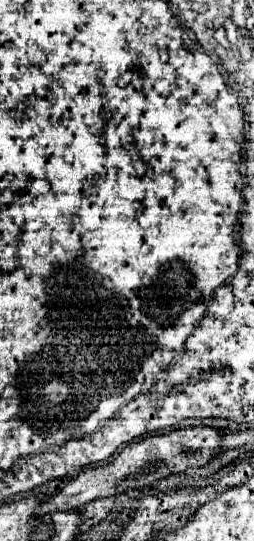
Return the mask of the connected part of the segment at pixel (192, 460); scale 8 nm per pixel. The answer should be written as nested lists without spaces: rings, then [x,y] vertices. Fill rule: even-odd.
[[[181,428],[181,430],[171,430],[167,434],[161,436],[151,436],[145,438],[141,442],[135,442],[131,446],[127,446],[117,458],[115,462],[107,462],[89,470],[79,472],[77,478],[73,478],[63,490],[59,490],[59,494],[51,496],[49,500],[45,500],[35,516],[43,516],[49,512],[67,512],[67,510],[75,510],[81,508],[83,504],[89,504],[97,498],[107,498],[107,496],[115,496],[115,494],[123,494],[131,488],[143,488],[149,486],[169,474],[177,474],[183,472],[187,468],[193,466],[205,466],[205,462],[209,462],[213,458],[213,450],[219,448],[221,442],[221,432],[215,428]]]

